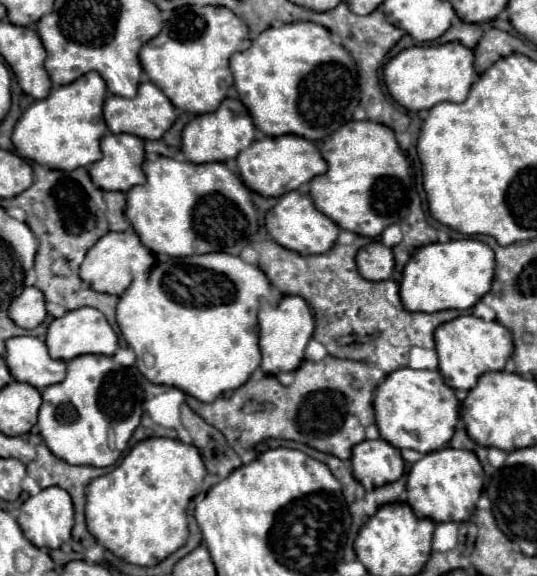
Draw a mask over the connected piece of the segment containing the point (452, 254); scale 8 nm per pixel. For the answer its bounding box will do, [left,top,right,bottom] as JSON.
[401,239,495,311]

